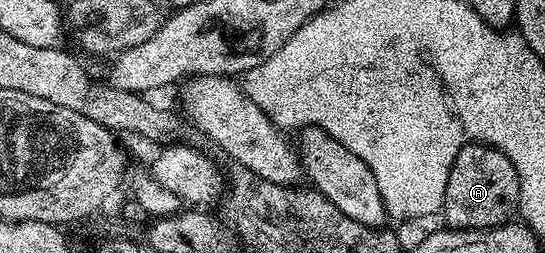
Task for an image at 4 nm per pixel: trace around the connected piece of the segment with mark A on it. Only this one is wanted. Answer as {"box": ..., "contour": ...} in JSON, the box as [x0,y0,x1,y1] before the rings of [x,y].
{"box":[441,143,519,230],"contour":[[[468,143],[463,146],[453,167],[449,171],[449,183],[445,187],[445,199],[441,217],[448,221],[452,230],[457,229],[495,229],[508,224],[511,216],[516,216],[519,208],[519,176],[513,163],[503,152],[491,143]]]}

